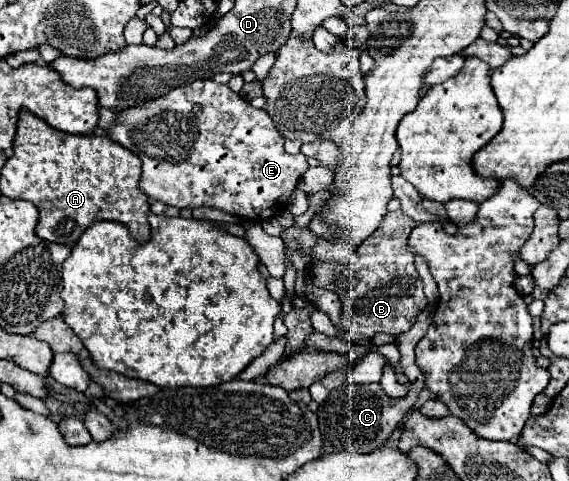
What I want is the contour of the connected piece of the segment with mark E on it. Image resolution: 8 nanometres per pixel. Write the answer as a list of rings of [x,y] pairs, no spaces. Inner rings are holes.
[[[195,80],[193,84],[179,86],[161,98],[117,112],[107,136],[141,158],[143,176],[139,188],[151,200],[177,208],[209,206],[249,220],[267,220],[285,210],[283,206],[287,206],[301,174],[307,170],[305,154],[285,152],[285,138],[273,126],[267,110],[253,108],[247,100],[229,90],[229,86],[213,80]],[[195,104],[201,106],[197,114],[191,112]]]

